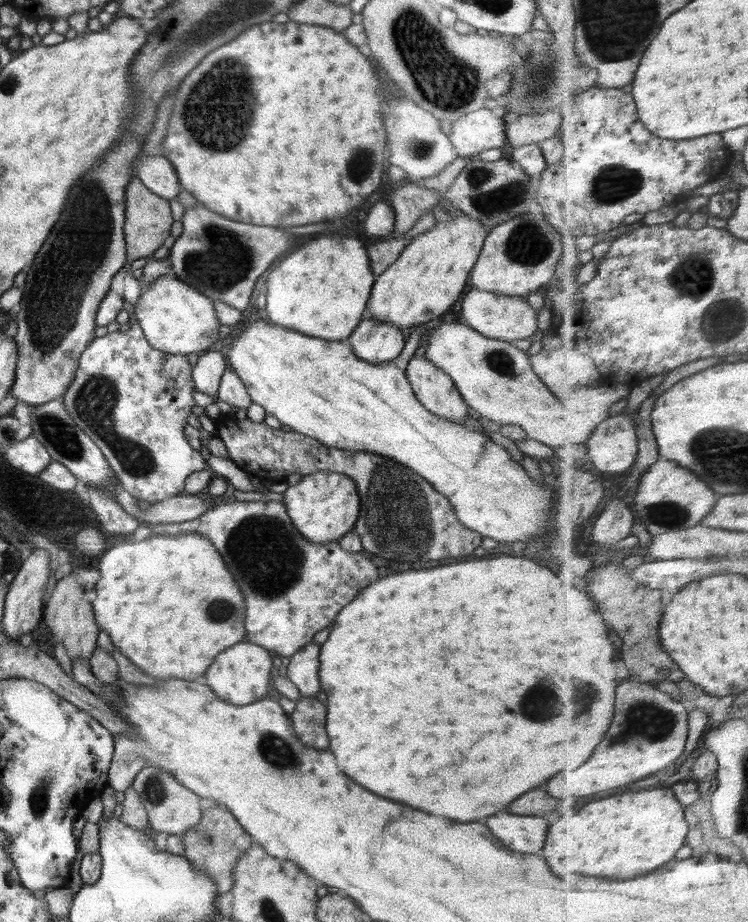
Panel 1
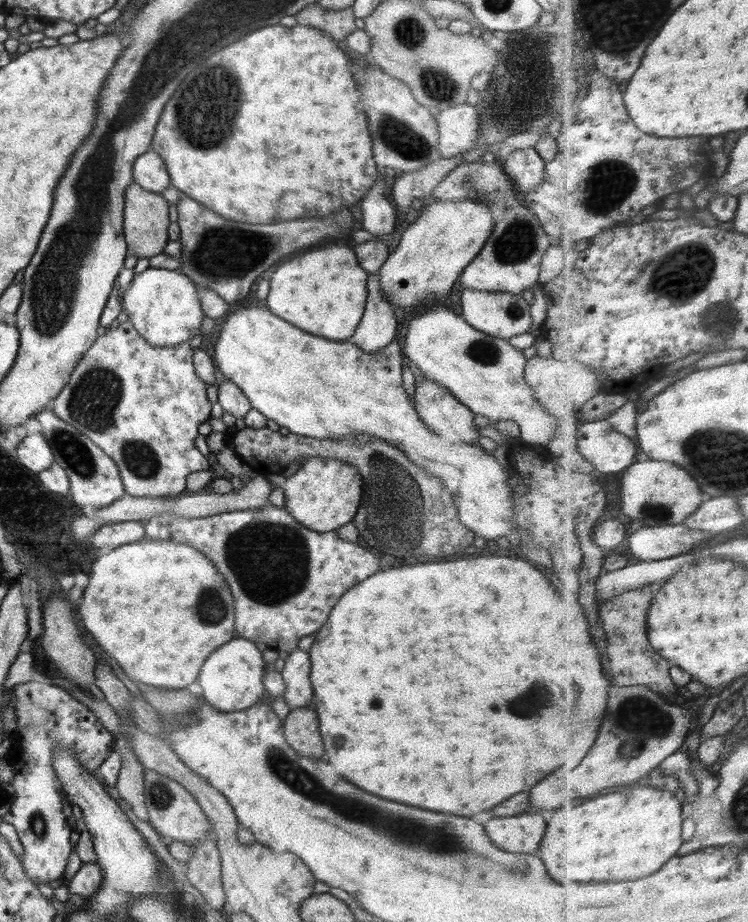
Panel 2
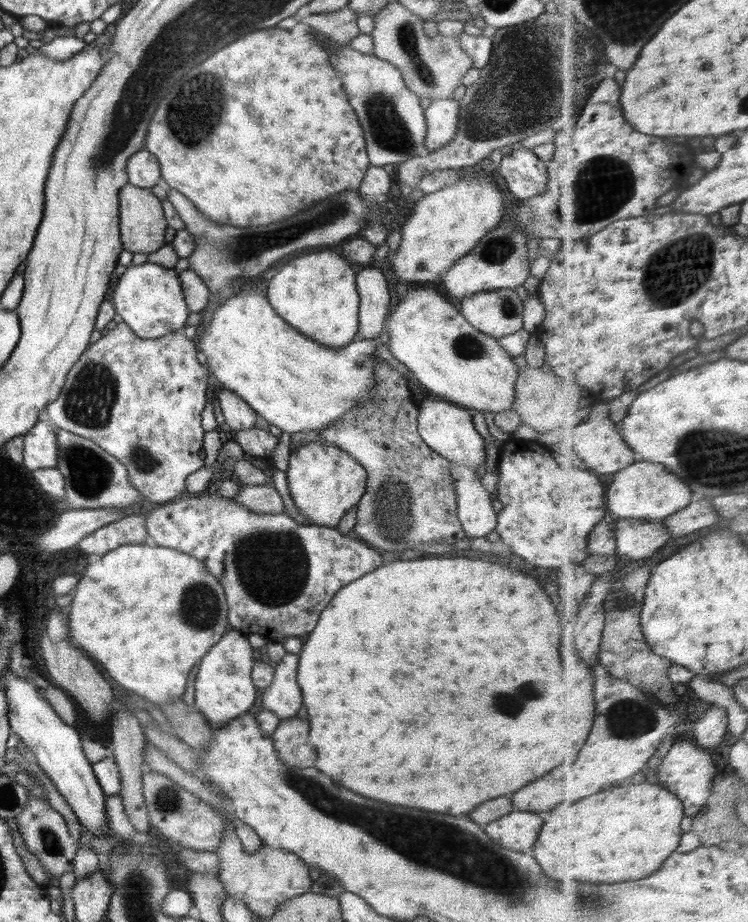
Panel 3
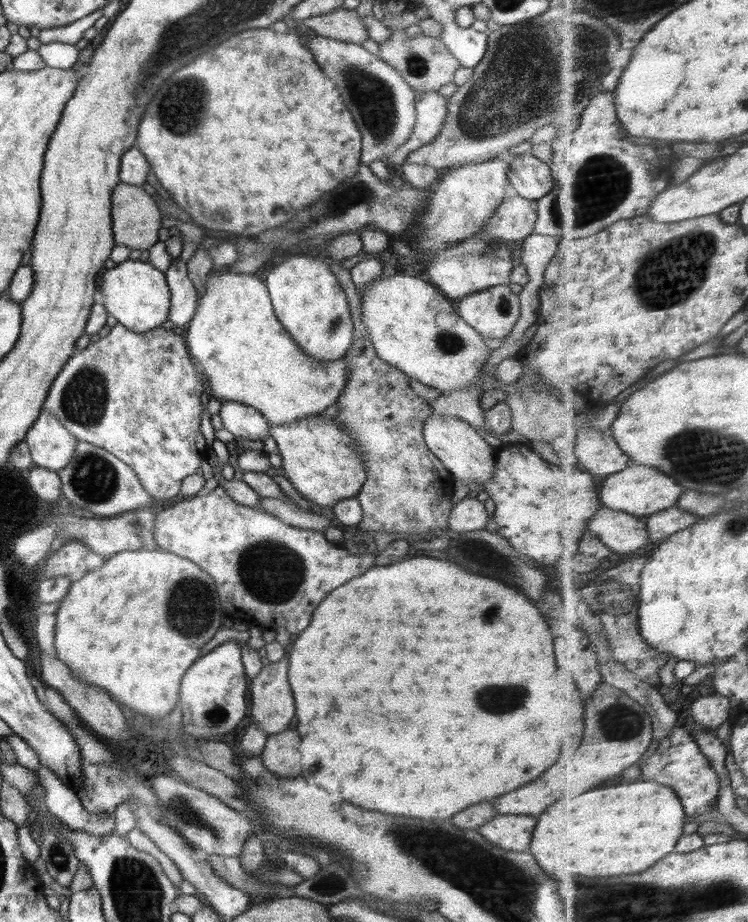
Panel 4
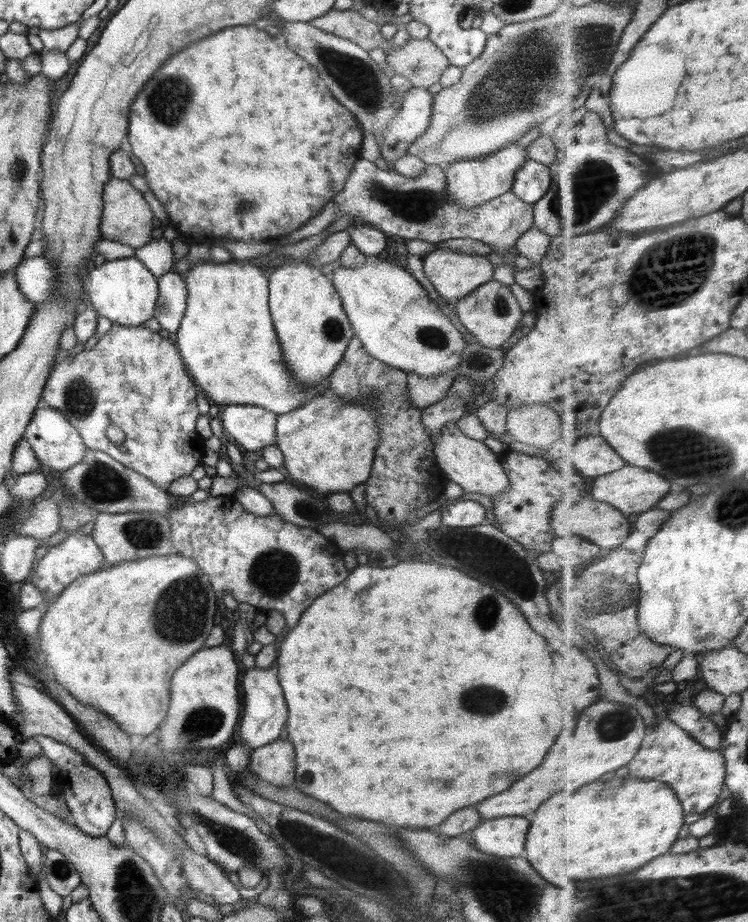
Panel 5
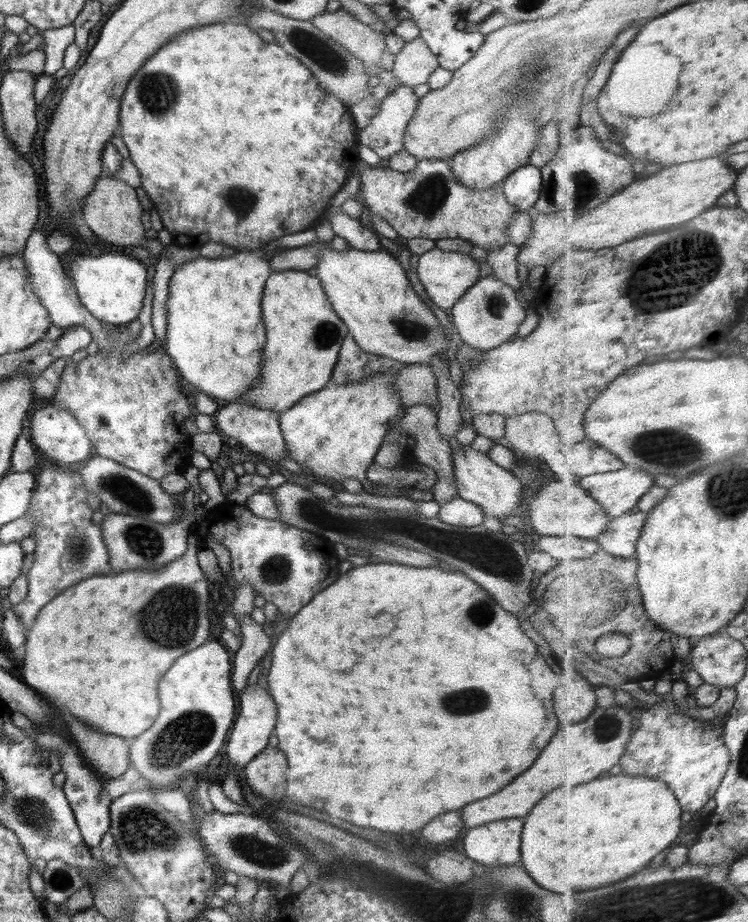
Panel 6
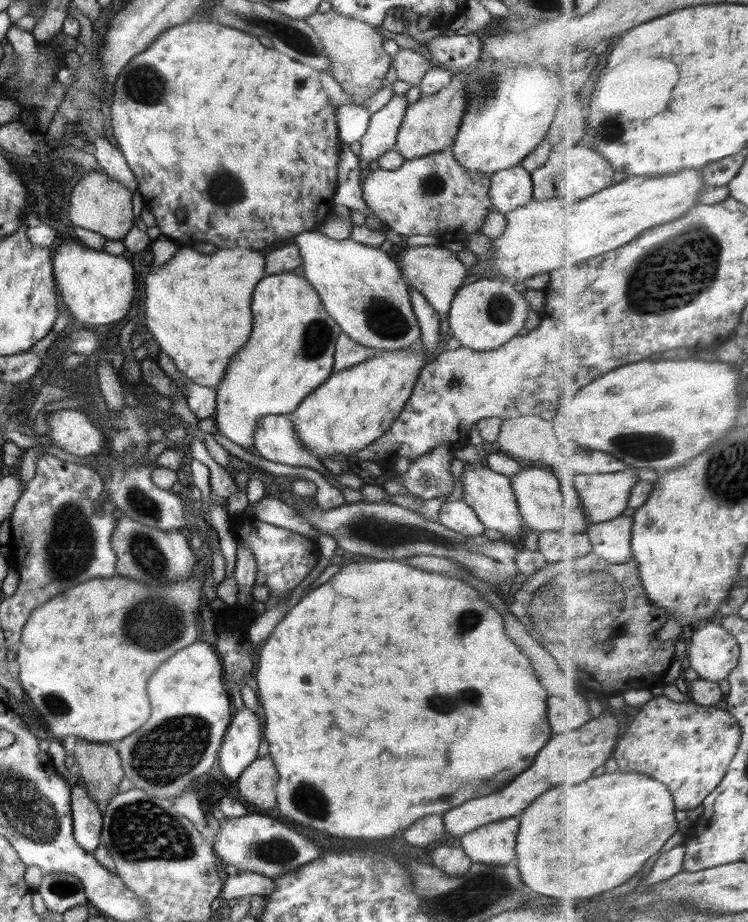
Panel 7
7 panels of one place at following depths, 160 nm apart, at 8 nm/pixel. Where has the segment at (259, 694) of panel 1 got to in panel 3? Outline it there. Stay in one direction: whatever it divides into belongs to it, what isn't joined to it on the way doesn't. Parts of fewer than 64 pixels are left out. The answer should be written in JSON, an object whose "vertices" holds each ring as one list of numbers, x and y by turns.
{"vertices":[[232,629,224,633,216,646,212,646,210,652,202,657,198,672,193,672,196,678,194,706,206,717,213,731,248,713,254,706,256,688,252,684,251,674,257,656,248,642,248,636]]}

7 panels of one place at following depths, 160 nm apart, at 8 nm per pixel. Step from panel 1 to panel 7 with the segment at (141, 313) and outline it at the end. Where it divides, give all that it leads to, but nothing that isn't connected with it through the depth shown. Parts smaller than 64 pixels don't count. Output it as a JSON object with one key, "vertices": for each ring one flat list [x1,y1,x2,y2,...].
{"vertices":[[59,239,52,264,57,288,68,312,86,328,112,324,128,316,136,294,134,268,129,256,112,255,82,243]]}

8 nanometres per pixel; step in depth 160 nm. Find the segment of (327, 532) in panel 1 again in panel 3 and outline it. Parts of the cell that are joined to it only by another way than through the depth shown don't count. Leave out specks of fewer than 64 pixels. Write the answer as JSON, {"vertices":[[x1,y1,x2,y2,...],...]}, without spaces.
{"vertices":[[319,437,290,452,286,474,290,496,300,514,314,525,326,527,336,526,351,508,357,506,368,480,366,469,355,458]]}

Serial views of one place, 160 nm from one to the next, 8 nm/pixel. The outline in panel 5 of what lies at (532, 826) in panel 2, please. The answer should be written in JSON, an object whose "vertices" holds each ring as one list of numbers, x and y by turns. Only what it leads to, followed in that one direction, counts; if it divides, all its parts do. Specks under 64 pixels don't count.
{"vertices":[[498,817,482,820,478,827,472,831,470,838,478,850,482,850,490,856,522,856,524,850,524,838,528,832,530,822,526,818]]}

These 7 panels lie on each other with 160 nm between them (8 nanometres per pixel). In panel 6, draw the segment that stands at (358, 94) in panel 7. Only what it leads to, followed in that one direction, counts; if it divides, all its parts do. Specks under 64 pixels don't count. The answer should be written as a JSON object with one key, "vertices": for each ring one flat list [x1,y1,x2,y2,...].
{"vertices":[[340,8,334,12,325,11,309,20,316,28,319,28,324,34,327,34,333,41,340,43,349,53,352,53,357,59,360,59,371,70,371,75,376,66,385,65,388,70,391,69,392,57,386,53,385,34,360,22,353,14]]}

